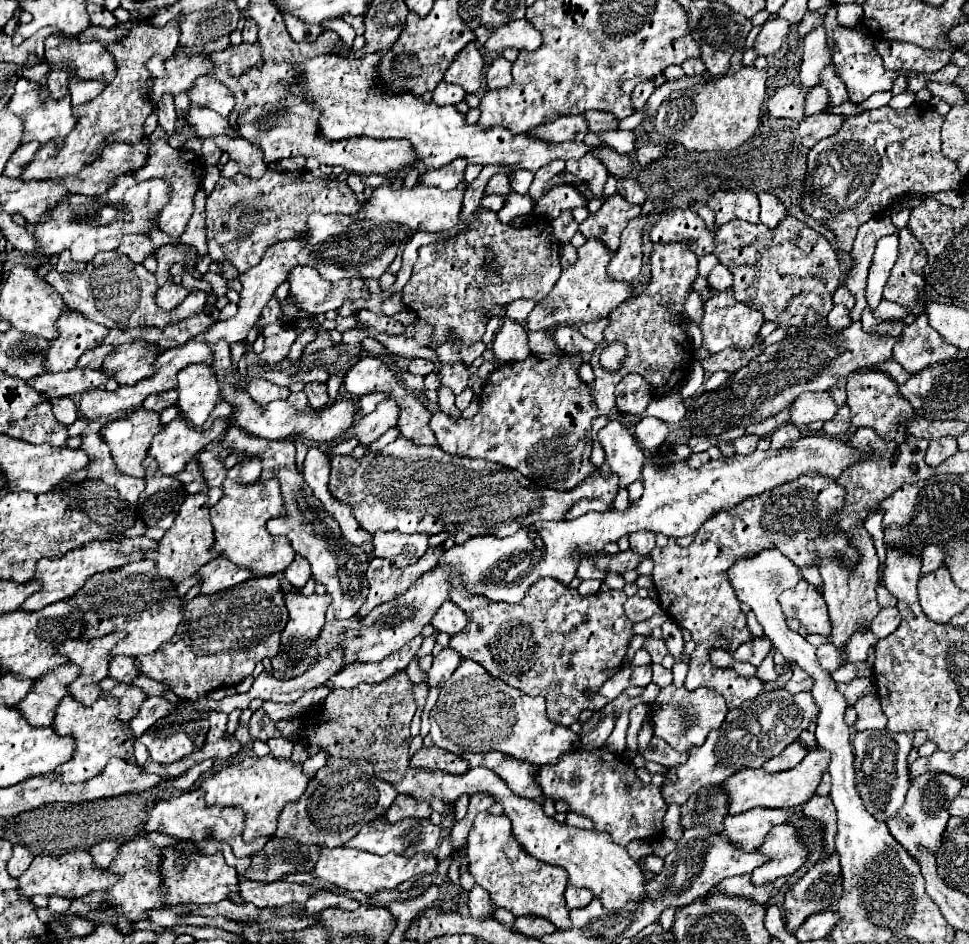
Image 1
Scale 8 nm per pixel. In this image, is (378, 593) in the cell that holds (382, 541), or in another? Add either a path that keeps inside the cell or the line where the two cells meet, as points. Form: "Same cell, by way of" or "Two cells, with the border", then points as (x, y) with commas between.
Two cells, with the border (372, 559), (384, 558), (394, 563), (396, 567), (408, 567), (416, 564), (425, 555), (430, 546)

